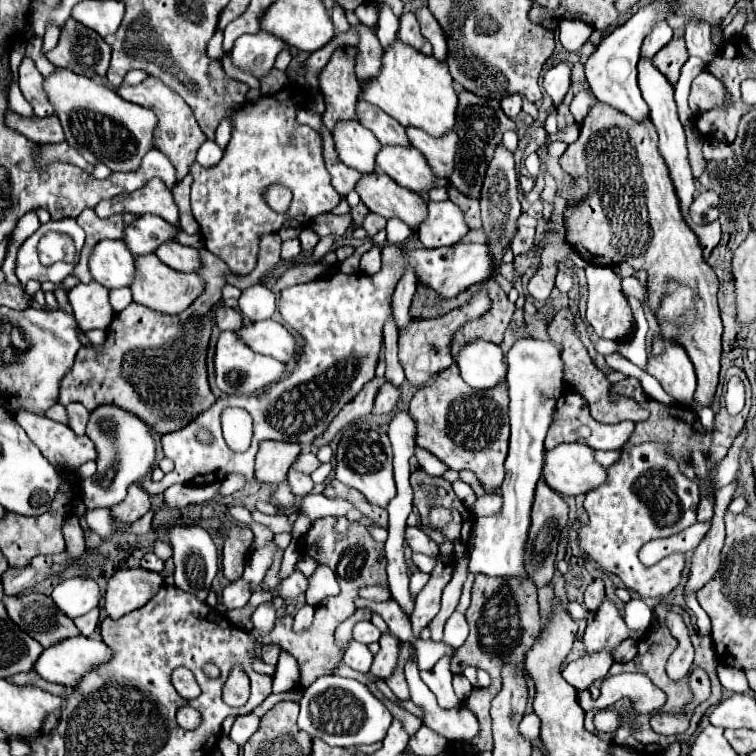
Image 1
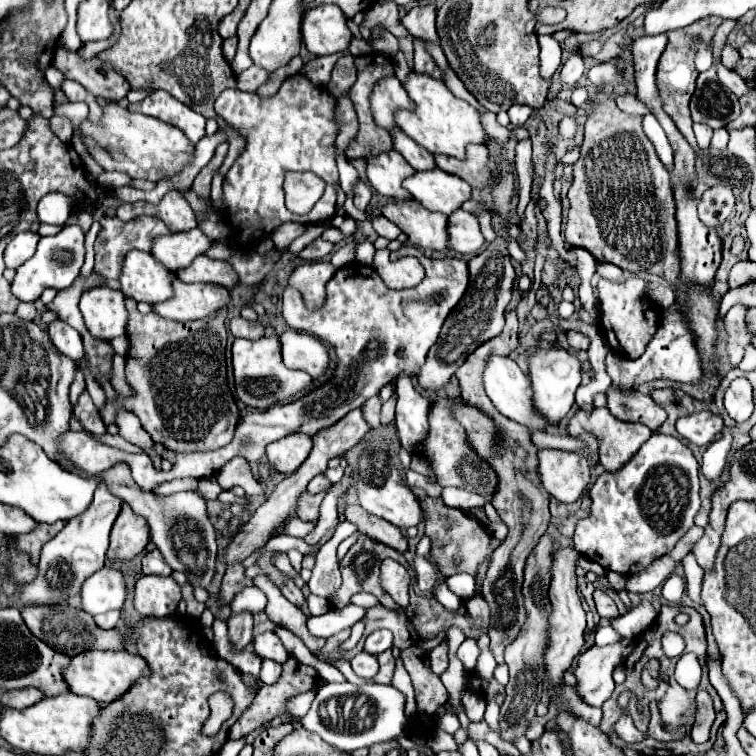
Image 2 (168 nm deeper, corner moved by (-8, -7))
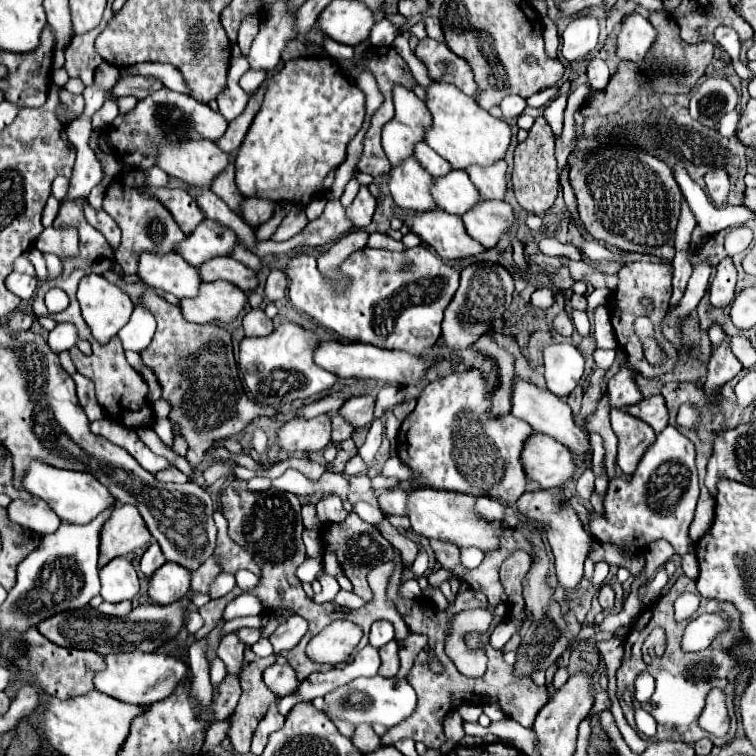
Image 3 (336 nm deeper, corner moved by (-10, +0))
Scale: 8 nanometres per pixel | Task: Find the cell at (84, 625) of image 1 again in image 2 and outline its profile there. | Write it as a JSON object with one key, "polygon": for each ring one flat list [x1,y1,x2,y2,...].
{"polygon":[[118,610,104,612,104,614,98,614,98,616,94,616,96,624,98,624,100,628,104,628,104,630,108,630,108,628,114,628,114,626,116,626,116,622,118,622,118,618,120,618,120,612,118,612]]}

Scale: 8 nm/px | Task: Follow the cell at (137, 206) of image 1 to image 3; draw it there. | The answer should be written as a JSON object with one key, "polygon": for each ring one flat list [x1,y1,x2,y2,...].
{"polygon":[[150,187,146,189,146,195,160,201,174,217,174,221,180,225,180,229,188,235,194,231,194,227,204,219,202,211,198,209,196,201,188,195,184,189,168,189,168,187]]}

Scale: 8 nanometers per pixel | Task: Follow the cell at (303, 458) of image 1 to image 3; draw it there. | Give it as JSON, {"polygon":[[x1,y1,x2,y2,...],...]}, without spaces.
{"polygon":[[356,455,356,457,352,457,352,459,346,463,346,467,344,467,344,475,358,475,358,473,362,473,364,469,366,469,366,465,364,465,362,457]]}

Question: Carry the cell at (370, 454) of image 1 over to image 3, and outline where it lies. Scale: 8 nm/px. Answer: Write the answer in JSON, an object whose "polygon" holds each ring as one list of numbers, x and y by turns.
{"polygon":[[420,487,420,489,412,489,408,493,408,519,412,523,414,533,418,533,422,537,452,541,458,547,476,545,482,551,498,549,498,537,500,537,502,529,492,529,488,521,474,515,472,505,474,505,474,497,470,497,470,495]]}

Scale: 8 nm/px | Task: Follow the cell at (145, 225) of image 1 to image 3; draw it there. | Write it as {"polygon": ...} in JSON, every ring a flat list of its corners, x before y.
{"polygon":[[204,219,190,235,184,237,182,243,176,245,176,253,182,255,190,265,198,267,204,261,218,257,218,255,230,255,236,245,236,235,232,229]]}

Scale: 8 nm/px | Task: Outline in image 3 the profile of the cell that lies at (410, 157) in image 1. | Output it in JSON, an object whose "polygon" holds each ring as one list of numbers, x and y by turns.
{"polygon":[[452,169,448,175,432,179,430,193,440,209,454,215,466,213,470,207,478,203,478,197,480,197,470,177,460,169]]}

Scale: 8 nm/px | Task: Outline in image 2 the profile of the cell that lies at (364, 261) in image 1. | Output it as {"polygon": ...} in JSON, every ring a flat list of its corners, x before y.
{"polygon":[[376,250,374,254,374,268,380,274,380,278,388,284,388,288,412,288,422,282,424,268,416,258,400,258,396,262,390,262,388,258,390,250]]}

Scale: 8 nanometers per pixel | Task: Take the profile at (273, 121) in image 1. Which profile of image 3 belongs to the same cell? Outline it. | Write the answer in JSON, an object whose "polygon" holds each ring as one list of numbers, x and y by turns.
{"polygon":[[302,57,302,59,294,59,294,61,288,61,284,65,282,71,278,71,274,77,268,79,266,83,266,95,264,95,264,101,262,101,262,107,258,111,258,115,254,117,250,129,248,129,248,135,244,139,244,143,240,145,238,149,238,157,236,157,236,185,238,185,238,191,244,195,244,197,260,197,260,199,270,199,270,201,288,201,288,203,302,203,304,207,314,201,324,189,322,189,322,183,326,179,326,175,336,169,344,159,346,159,346,145,348,141,358,133,358,129,362,127,362,121,364,121,364,93,354,85,350,83,346,77,340,75,336,63,328,57,322,57,322,59,316,59,316,57]]}

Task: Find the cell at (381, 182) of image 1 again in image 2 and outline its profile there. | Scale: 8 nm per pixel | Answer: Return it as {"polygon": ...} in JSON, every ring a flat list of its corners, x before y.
{"polygon":[[388,202,382,206,382,216,396,224,412,246,430,248,436,252,448,250,448,216,428,212,420,202]]}

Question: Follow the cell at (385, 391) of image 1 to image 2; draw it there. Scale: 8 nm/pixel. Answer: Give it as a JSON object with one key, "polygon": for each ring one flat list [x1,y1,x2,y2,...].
{"polygon":[[372,396,362,404,362,414,364,414,364,420,370,424,370,428,380,426,380,408,382,408,382,402,378,396]]}

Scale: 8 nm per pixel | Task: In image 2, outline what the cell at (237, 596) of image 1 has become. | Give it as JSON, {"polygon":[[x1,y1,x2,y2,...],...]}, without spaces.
{"polygon":[[248,612,232,614,228,620,228,638,236,650,246,648,252,642,252,616]]}

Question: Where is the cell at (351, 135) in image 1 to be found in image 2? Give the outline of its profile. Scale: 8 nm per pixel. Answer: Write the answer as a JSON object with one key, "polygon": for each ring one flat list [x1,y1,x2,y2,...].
{"polygon":[[390,150,386,154,368,158,366,162,368,162,366,166,368,180,378,194,400,202,412,198,412,194,408,194,408,190,402,188,402,182,408,176,412,176,416,170,402,158,402,154,398,154,396,150]]}

